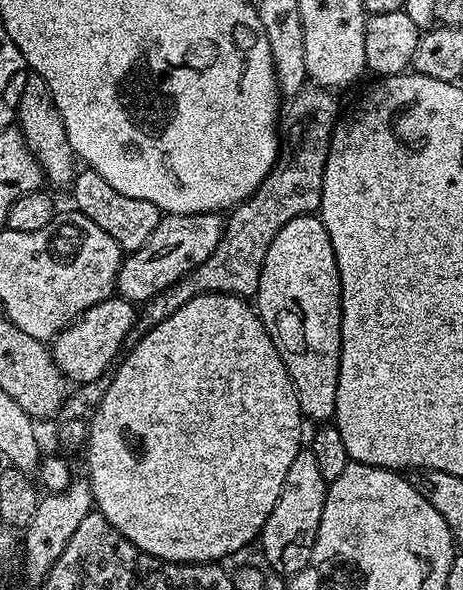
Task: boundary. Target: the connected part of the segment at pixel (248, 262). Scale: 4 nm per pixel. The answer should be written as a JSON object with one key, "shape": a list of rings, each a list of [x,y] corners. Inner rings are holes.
{"shape":[[[307,85],[303,89],[299,89],[299,93],[288,96],[283,107],[284,142],[280,144],[277,163],[273,166],[273,170],[259,185],[256,195],[232,208],[225,224],[225,232],[221,234],[219,245],[215,245],[215,253],[211,253],[211,257],[207,257],[207,261],[203,261],[203,265],[191,269],[182,279],[175,281],[167,289],[155,293],[155,297],[151,297],[144,303],[135,324],[138,332],[150,331],[155,325],[159,325],[159,321],[171,317],[171,313],[175,313],[175,309],[183,309],[183,305],[187,305],[187,301],[191,301],[191,297],[199,297],[207,293],[227,293],[242,297],[256,296],[259,289],[259,277],[263,273],[263,260],[267,257],[267,249],[271,249],[271,241],[275,241],[275,233],[279,233],[279,229],[283,229],[283,225],[287,225],[287,221],[291,221],[295,217],[320,212],[321,198],[323,197],[323,173],[327,169],[331,137],[337,128],[339,118],[337,99],[333,95],[336,94],[332,90],[316,85]]]}

